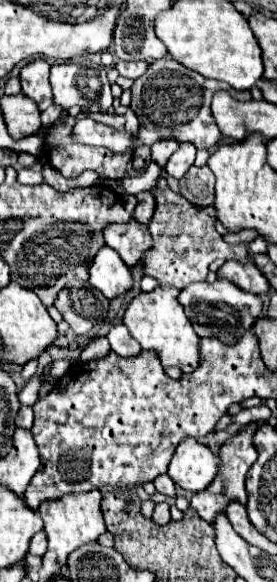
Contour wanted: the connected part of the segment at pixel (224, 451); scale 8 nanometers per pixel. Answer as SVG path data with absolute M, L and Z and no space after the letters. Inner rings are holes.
M251 421L251 423L247 423L245 427L241 427L235 435L227 437L225 443L221 443L219 453L217 453L217 457L219 457L219 475L215 475L215 481L213 481L207 489L195 493L193 499L191 499L191 507L193 507L205 521L213 521L215 515L217 515L217 513L223 513L225 507L227 507L227 503L233 501L233 499L237 499L237 501L241 501L241 503L247 503L245 475L247 475L247 471L251 469L251 465L257 461L257 449L255 449L255 445L253 445L253 433L255 433L255 429L257 429L257 423Z

